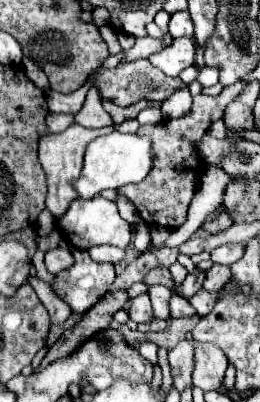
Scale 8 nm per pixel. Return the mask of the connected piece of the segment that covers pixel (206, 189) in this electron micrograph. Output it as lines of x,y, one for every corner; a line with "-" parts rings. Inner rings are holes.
210,166
202,176
200,190
194,194
194,200
188,210
188,220
168,236
163,246
179,247
182,242
186,242
202,226
206,216
222,204
226,186
230,186
228,174
218,166

